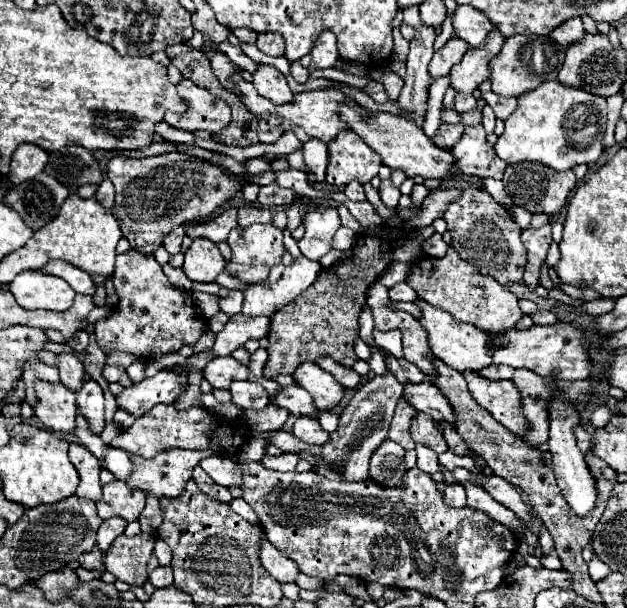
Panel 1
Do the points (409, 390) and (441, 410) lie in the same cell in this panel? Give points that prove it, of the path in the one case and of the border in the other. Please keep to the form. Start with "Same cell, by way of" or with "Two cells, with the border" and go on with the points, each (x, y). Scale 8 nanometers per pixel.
Same cell, by way of (425, 392)

